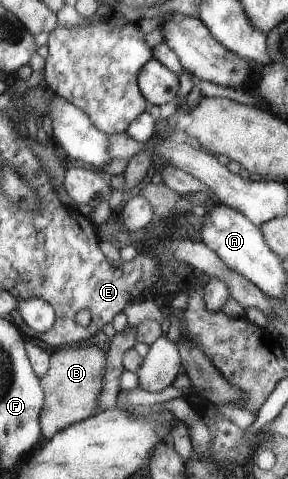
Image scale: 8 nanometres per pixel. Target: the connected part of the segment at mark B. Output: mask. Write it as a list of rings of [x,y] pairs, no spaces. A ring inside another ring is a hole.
[[[71,346],[51,352],[48,374],[41,378],[45,394],[41,429],[45,439],[56,436],[57,432],[89,419],[100,411],[103,374],[107,365],[107,352],[97,346]]]

